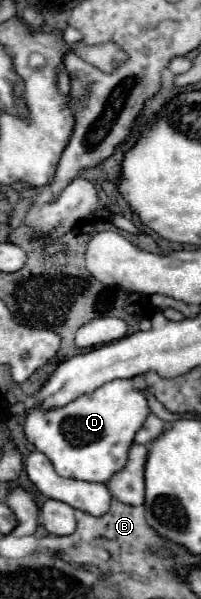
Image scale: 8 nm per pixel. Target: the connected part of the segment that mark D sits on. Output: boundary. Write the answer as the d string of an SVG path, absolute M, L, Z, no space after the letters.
M131 378L113 380L91 394L75 398L63 408L29 408L25 412L23 430L27 442L31 442L51 460L59 476L107 484L113 474L125 468L133 438L149 412L145 392L135 388Z

